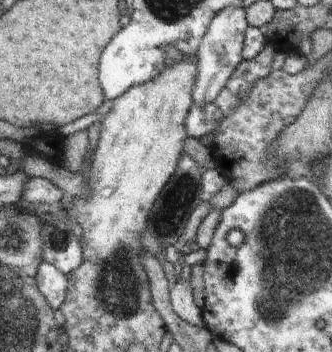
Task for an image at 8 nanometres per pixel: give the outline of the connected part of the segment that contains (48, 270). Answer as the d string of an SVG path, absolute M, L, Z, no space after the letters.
M42 261L37 269L36 283L39 292L45 297L49 306L56 311L65 300L67 277L57 267L47 261Z

